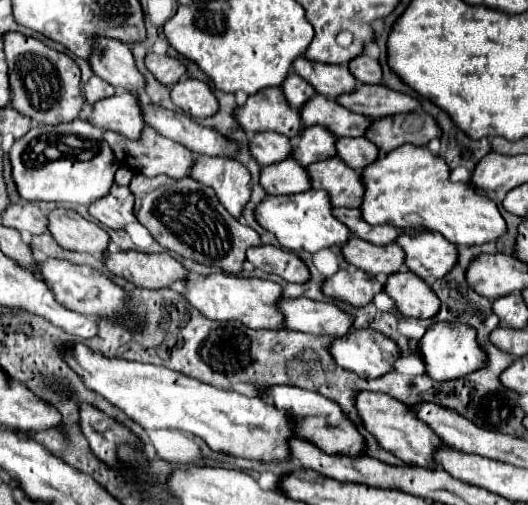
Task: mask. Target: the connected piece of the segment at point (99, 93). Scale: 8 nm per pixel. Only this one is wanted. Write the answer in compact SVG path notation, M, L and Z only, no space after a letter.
M90 77L90 81L84 85L84 95L86 95L86 101L88 105L94 105L98 103L100 99L106 99L106 97L112 97L116 93L114 87L110 87L106 81L102 81L100 77Z

